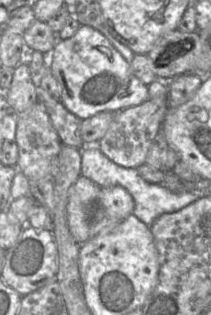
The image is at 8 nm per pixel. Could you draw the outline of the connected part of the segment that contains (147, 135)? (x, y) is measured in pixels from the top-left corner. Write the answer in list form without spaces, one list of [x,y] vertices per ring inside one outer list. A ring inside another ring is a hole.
[[[168,95],[149,98],[140,105],[128,107],[115,112],[113,120],[97,146],[102,153],[117,165],[137,168],[145,164],[147,153],[153,139],[162,128],[168,111]]]

